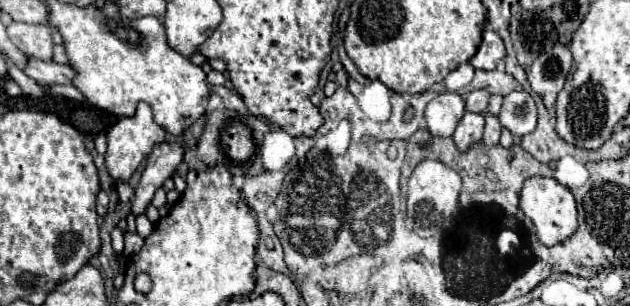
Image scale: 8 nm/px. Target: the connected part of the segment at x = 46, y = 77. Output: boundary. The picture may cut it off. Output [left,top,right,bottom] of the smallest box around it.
[24,58,76,84]

